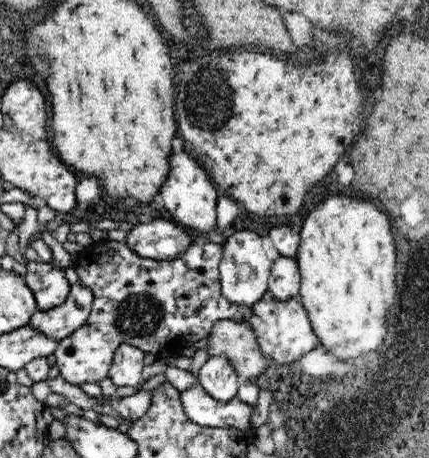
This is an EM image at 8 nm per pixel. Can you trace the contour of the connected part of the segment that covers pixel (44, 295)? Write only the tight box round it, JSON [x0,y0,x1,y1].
[23,260,71,310]

